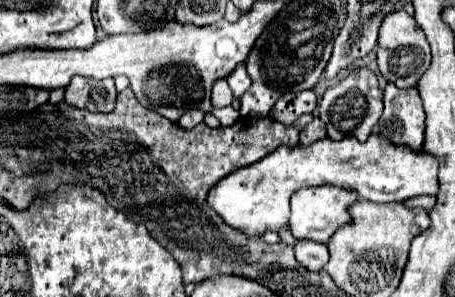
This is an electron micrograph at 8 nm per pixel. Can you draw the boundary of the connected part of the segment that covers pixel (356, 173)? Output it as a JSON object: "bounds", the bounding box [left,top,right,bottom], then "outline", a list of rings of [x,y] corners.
{"bounds":[207,134,439,236],"outline":[[[371,134],[367,142],[359,142],[357,138],[343,138],[339,142],[331,138],[321,138],[313,142],[311,146],[279,146],[275,152],[267,154],[255,164],[237,168],[229,172],[225,178],[221,178],[207,194],[209,206],[227,222],[227,226],[235,228],[237,232],[243,232],[245,236],[263,236],[267,230],[281,230],[289,224],[289,200],[293,192],[305,186],[325,186],[335,184],[343,188],[357,190],[359,198],[371,200],[371,202],[401,202],[403,198],[417,196],[417,194],[431,194],[435,196],[439,190],[437,184],[437,164],[435,158],[423,152],[407,150],[405,146],[393,146],[387,142],[381,134]]]}

